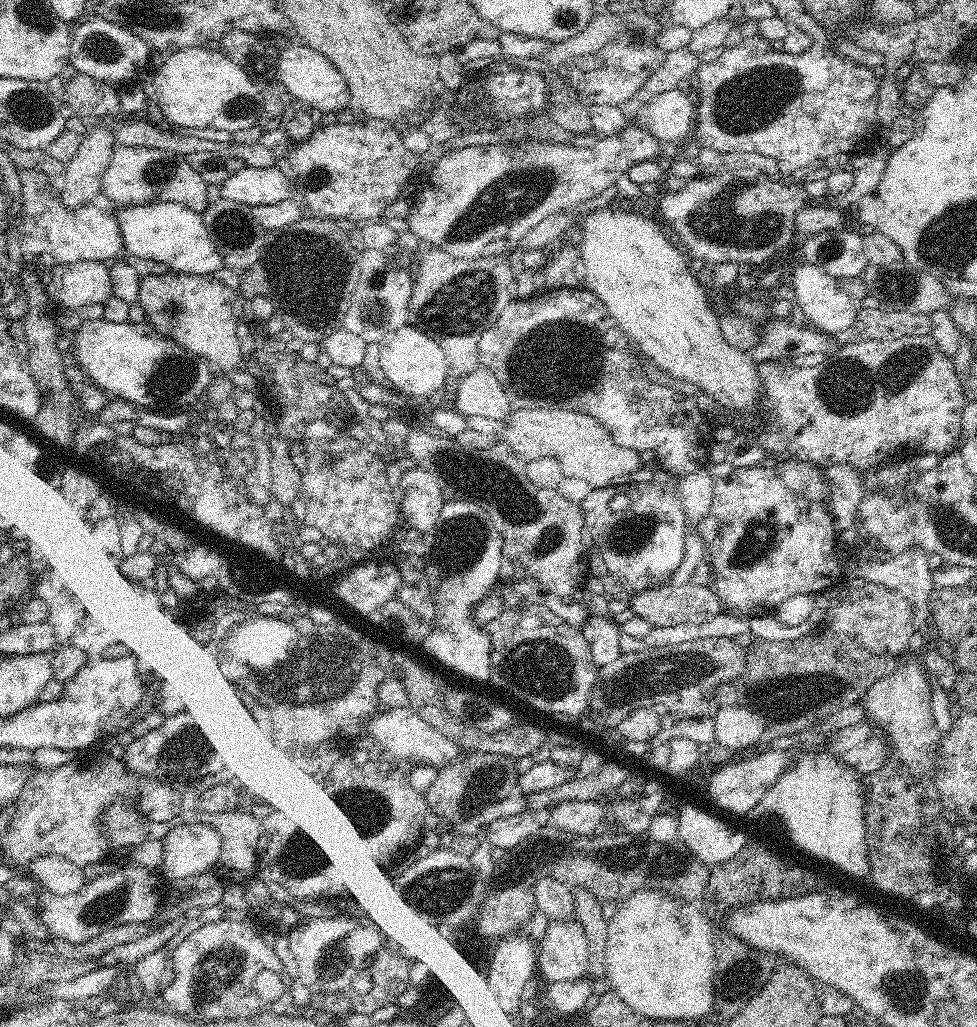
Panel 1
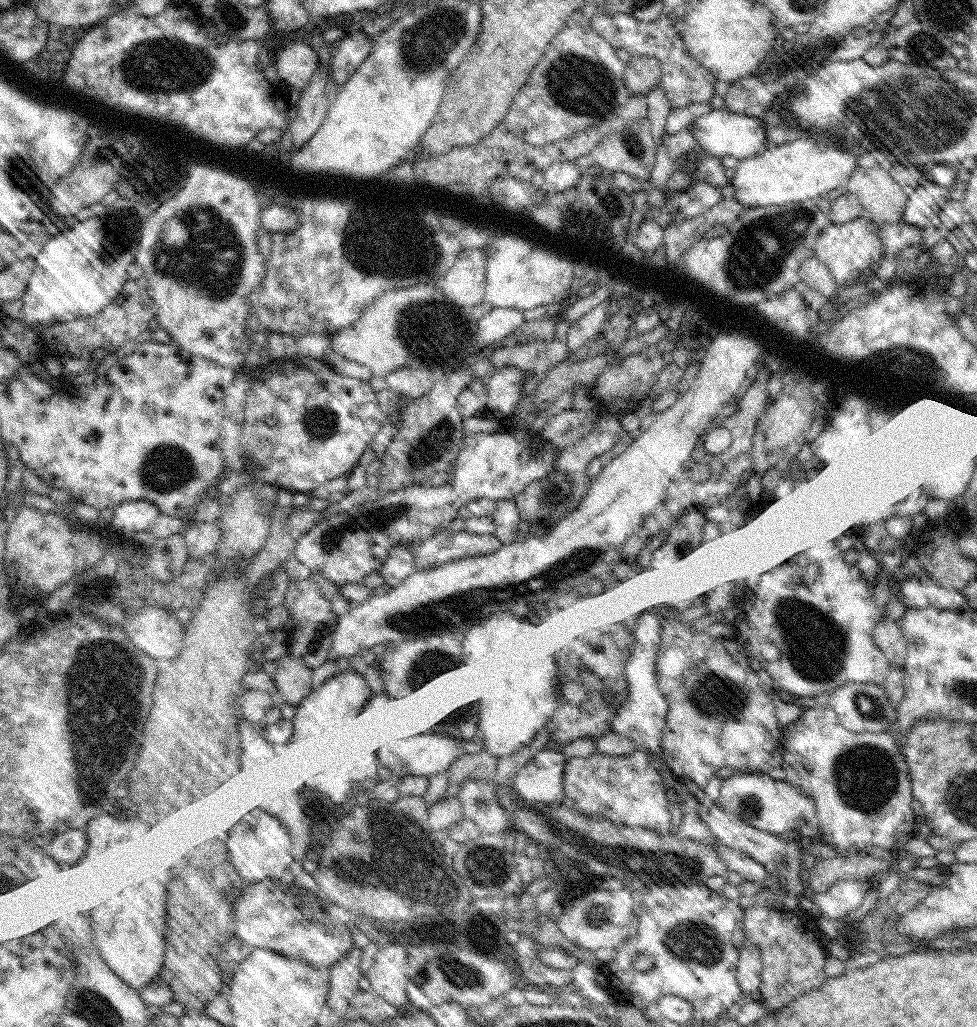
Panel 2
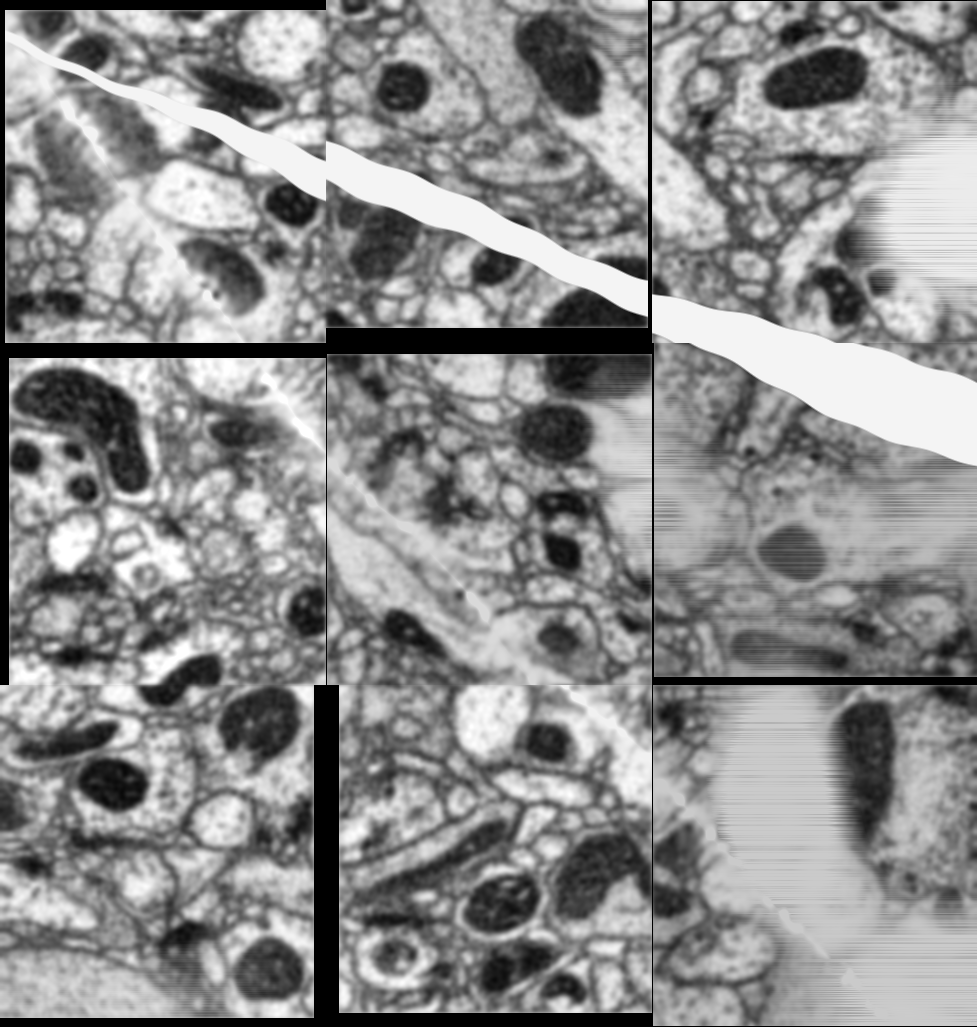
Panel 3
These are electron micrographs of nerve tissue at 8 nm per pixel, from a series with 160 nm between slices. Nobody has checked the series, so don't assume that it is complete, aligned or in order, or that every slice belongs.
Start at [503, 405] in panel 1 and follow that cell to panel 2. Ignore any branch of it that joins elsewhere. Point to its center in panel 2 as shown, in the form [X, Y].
[465, 282]

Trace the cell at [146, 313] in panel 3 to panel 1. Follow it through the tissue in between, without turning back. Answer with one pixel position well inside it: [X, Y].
[70, 288]

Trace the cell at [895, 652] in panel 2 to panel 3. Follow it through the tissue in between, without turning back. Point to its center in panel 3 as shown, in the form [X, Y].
[122, 675]

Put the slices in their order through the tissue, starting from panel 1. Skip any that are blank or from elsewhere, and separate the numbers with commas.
1, 3, 2

